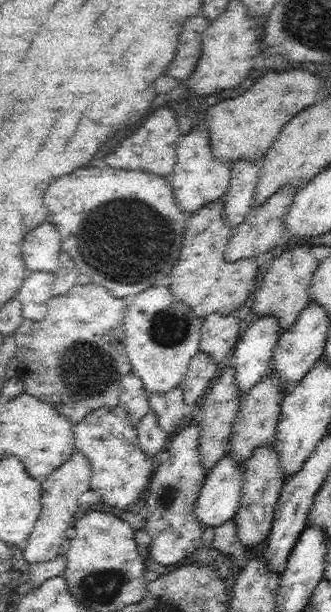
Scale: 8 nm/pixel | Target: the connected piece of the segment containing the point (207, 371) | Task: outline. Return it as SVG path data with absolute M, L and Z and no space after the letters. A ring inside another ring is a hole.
M201 349L189 360L188 369L181 383L188 408L195 405L215 379L217 364L217 361Z

